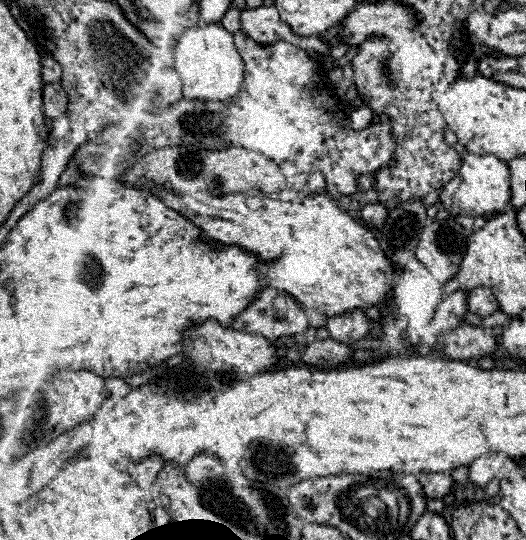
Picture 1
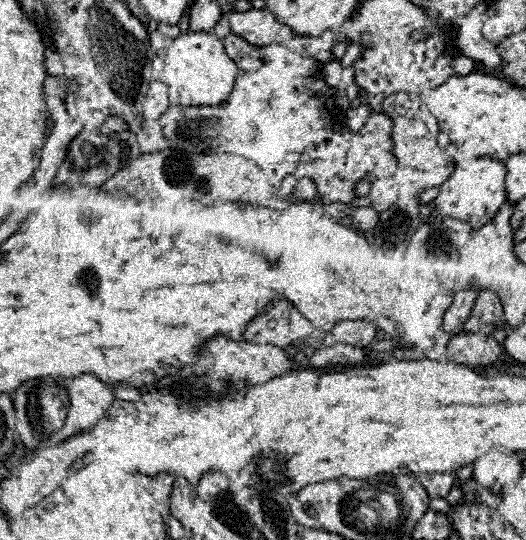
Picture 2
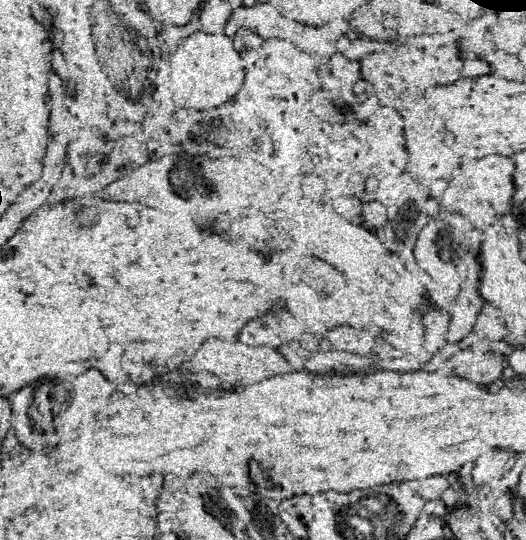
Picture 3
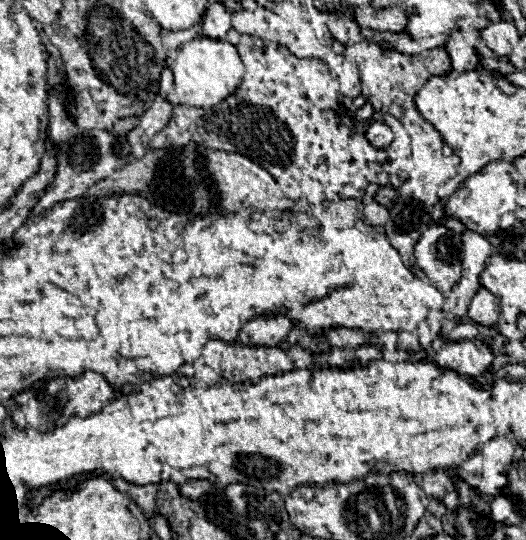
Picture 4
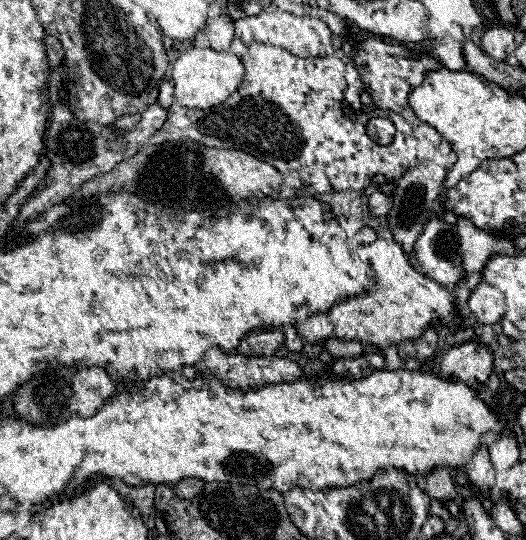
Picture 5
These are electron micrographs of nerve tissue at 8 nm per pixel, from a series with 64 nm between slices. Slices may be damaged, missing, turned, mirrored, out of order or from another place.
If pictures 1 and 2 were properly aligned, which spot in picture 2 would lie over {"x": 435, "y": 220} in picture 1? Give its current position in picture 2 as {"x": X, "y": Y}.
{"x": 424, "y": 223}

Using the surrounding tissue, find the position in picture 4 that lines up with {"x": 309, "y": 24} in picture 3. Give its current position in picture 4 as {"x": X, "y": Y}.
{"x": 309, "y": 32}

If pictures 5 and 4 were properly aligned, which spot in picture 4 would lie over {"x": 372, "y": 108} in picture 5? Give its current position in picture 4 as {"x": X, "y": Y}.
{"x": 368, "y": 112}

